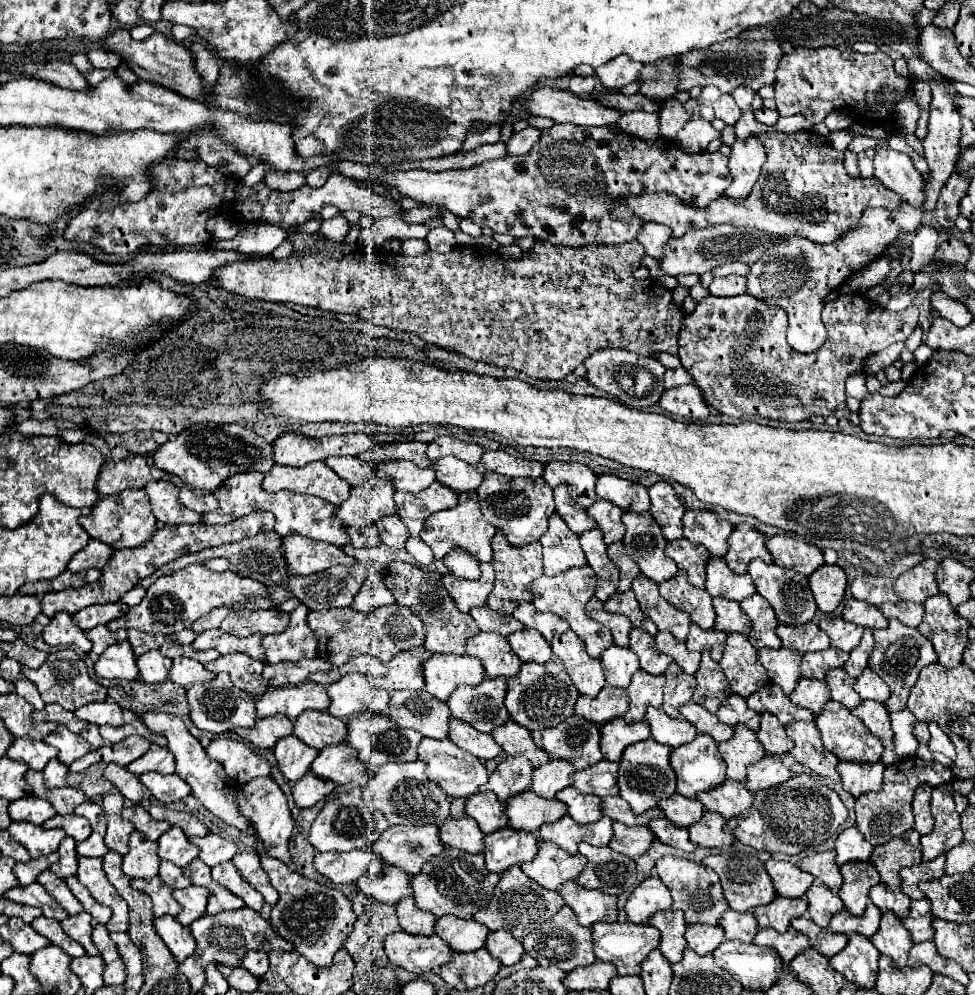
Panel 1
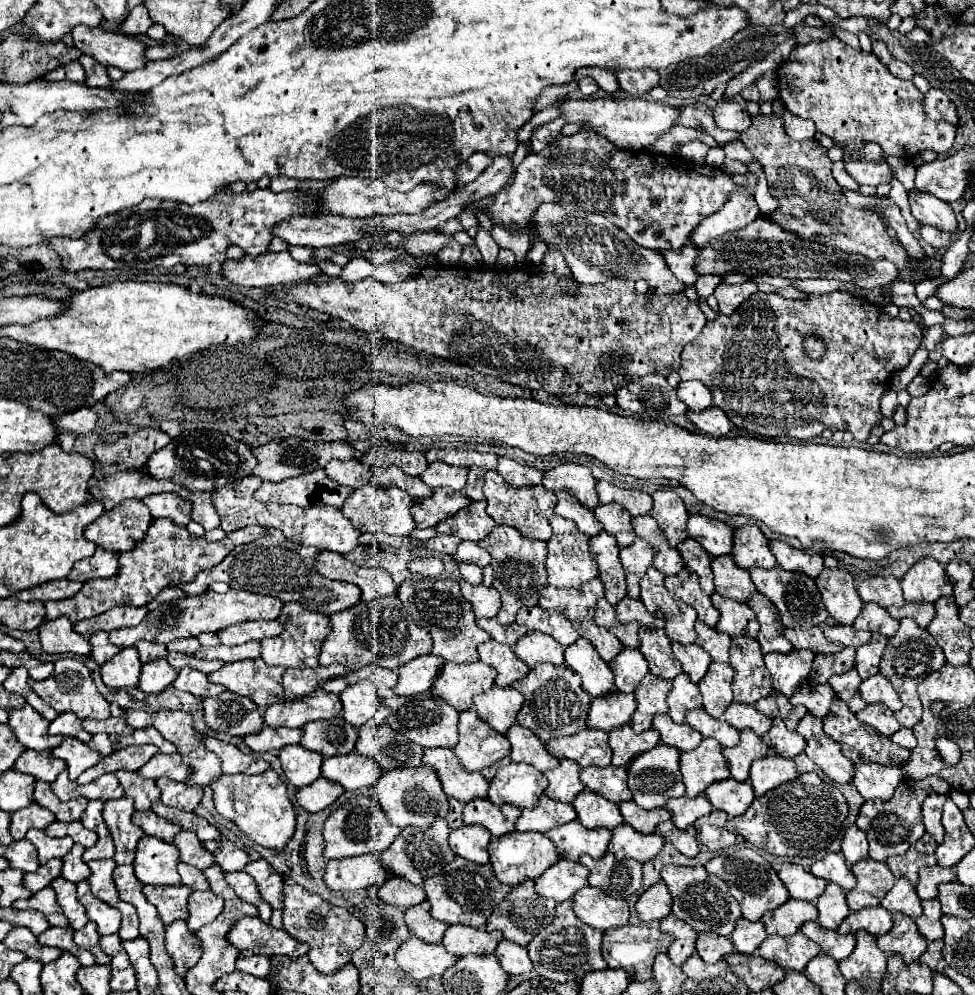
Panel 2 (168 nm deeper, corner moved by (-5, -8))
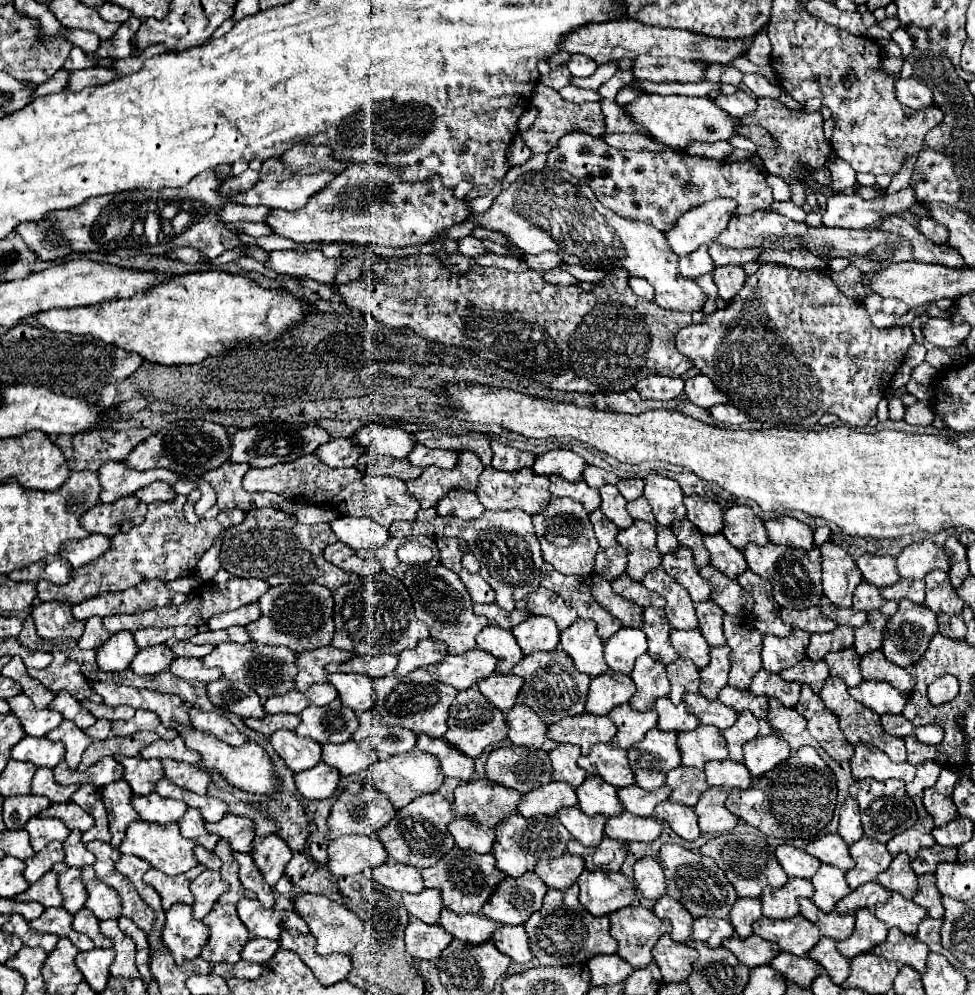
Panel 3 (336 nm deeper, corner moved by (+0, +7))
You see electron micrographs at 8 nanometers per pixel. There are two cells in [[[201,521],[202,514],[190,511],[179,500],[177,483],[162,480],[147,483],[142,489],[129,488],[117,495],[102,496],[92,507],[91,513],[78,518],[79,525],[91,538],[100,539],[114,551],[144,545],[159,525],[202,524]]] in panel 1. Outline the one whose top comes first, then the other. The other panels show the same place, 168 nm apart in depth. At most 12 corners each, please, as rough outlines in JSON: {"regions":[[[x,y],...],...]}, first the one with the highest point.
{"regions":[[[177,483],[145,485],[156,524],[201,523],[179,500]],[[145,488],[102,496],[78,523],[114,551],[159,526]]]}

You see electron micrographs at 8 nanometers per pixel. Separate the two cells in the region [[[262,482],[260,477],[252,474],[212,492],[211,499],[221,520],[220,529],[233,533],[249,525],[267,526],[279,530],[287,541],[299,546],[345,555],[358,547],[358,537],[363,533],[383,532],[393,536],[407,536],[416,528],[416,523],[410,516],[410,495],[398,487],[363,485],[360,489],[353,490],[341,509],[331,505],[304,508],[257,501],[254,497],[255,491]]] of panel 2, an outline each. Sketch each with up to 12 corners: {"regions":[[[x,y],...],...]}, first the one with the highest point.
{"regions":[[[252,474],[212,492],[220,529],[249,525],[341,555],[361,532],[331,505],[262,503]],[[394,486],[353,490],[342,514],[363,533],[407,536],[411,498]]]}

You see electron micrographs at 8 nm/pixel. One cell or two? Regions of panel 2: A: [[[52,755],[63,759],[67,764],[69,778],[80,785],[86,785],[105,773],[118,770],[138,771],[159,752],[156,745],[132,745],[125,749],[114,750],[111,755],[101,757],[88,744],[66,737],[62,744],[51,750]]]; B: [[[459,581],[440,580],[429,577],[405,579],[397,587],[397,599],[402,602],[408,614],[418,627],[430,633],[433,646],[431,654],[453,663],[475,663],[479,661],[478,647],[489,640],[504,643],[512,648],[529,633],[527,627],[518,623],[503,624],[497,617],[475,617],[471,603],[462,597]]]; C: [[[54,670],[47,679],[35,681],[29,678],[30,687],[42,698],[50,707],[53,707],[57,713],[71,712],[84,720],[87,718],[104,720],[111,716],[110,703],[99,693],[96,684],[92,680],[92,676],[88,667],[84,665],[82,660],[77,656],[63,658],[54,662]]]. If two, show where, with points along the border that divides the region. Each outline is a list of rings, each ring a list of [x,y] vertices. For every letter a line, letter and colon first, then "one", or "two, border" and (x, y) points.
A: two, border (101, 757), (92, 766), (83, 771), (76, 780)
B: two, border (477, 619), (475, 623), (491, 639)
C: one

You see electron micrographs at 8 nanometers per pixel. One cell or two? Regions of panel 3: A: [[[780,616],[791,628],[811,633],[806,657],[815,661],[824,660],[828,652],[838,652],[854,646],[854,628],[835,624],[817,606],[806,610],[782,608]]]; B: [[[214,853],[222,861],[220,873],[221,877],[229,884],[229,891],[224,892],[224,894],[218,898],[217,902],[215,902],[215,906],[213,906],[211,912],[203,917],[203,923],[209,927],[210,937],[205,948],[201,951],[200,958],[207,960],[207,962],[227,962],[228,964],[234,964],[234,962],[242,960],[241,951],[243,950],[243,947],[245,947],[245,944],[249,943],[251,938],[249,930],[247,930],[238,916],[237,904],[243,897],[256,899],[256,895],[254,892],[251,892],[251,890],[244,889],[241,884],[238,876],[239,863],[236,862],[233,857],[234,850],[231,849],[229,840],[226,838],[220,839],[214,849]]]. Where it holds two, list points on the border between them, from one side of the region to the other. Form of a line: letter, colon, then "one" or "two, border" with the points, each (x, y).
A: two, border (838, 625), (828, 632), (811, 633)
B: one

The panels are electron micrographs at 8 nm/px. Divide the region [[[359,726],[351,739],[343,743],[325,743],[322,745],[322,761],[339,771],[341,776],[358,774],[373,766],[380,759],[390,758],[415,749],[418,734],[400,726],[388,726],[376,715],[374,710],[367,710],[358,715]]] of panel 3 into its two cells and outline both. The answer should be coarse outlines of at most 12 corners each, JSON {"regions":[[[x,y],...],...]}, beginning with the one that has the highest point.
{"regions":[[[374,710],[358,715],[351,739],[370,743],[379,759],[415,749],[418,734],[388,726]],[[367,741],[322,745],[322,761],[341,776],[380,760]]]}

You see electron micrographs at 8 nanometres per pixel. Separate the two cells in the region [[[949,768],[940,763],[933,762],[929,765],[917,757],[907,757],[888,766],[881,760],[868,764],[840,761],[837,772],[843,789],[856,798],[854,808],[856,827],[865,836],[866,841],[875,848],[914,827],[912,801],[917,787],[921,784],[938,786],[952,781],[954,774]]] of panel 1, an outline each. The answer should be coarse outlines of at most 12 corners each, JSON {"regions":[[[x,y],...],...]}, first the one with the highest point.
{"regions":[[[907,757],[886,766],[880,791],[856,798],[858,831],[875,848],[914,827],[921,784],[949,768]],[[840,761],[843,789],[855,798],[880,791],[886,765]]]}

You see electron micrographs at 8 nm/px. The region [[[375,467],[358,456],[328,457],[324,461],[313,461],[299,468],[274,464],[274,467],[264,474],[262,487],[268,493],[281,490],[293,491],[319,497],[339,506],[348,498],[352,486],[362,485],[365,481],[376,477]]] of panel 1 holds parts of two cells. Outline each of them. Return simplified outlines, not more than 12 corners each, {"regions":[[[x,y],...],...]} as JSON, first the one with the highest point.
{"regions":[[[358,456],[324,459],[353,487],[376,477],[376,466]],[[313,461],[299,468],[274,464],[268,493],[293,491],[339,506],[352,486]]]}

